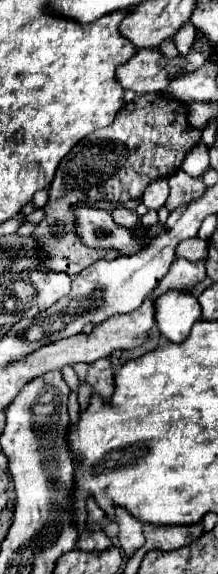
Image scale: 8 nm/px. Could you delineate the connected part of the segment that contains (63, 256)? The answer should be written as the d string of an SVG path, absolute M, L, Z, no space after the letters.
M126 90L124 96L126 96L126 108L122 108L122 112L118 112L116 120L108 128L96 130L90 136L86 136L84 140L80 140L68 152L68 156L60 162L60 166L56 170L56 176L48 188L48 202L44 206L46 216L40 224L36 224L36 230L32 232L32 238L36 240L38 248L42 248L40 252L46 254L46 256L42 256L42 260L46 260L46 262L40 262L40 264L44 264L44 266L40 266L40 270L62 270L70 276L76 276L80 270L88 268L100 258L118 257L116 250L106 251L102 254L102 250L94 250L94 248L88 248L82 244L82 240L76 234L76 214L74 214L76 208L80 206L78 202L106 200L106 202L122 204L122 202L140 198L150 182L158 180L158 178L168 178L176 170L180 170L186 154L202 138L202 130L188 124L188 104L182 104L180 100L174 100L164 92L136 94L132 90Z

